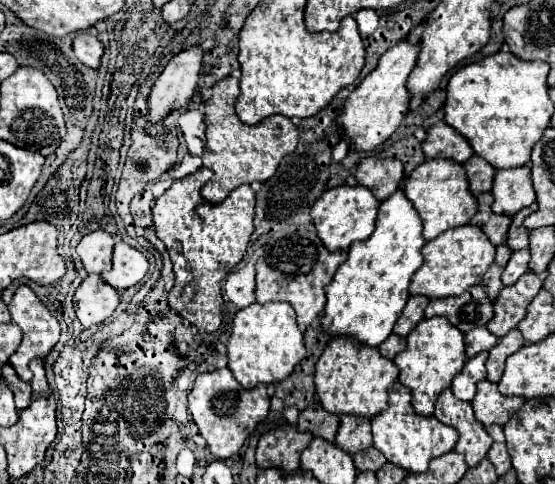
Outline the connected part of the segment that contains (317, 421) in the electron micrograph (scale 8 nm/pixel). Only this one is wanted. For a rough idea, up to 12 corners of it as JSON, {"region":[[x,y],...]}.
{"region":[[320,402],[300,412],[296,430],[334,442],[340,418]]}

